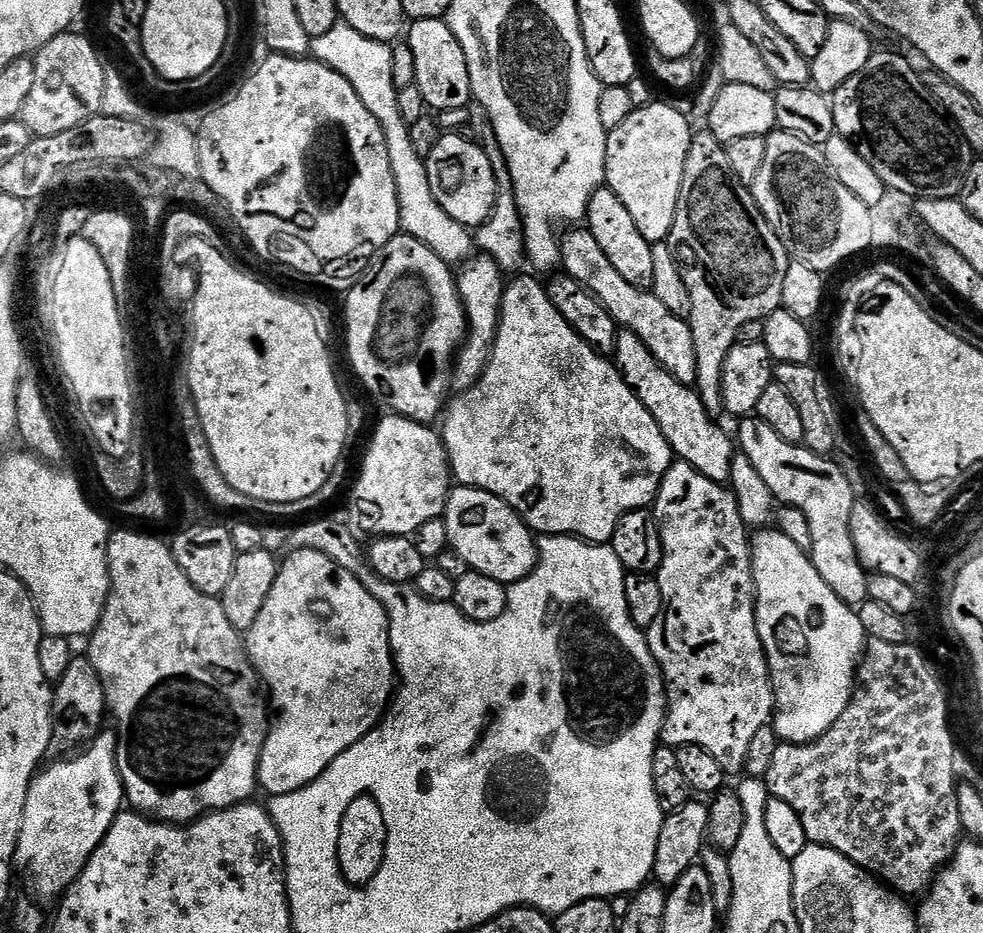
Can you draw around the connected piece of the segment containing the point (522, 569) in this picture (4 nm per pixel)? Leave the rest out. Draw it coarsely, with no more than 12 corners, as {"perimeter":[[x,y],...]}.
{"perimeter":[[453,487],[442,519],[471,571],[511,586],[537,537],[502,498]]}

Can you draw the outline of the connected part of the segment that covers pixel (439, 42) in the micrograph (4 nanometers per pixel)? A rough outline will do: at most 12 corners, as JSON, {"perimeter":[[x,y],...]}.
{"perimeter":[[447,19],[411,21],[415,84],[433,113],[473,103]]}

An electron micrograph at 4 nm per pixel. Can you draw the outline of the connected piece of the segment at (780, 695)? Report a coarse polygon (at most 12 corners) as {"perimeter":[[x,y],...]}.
{"perimeter":[[779,530],[751,537],[785,744],[852,700],[862,622]]}

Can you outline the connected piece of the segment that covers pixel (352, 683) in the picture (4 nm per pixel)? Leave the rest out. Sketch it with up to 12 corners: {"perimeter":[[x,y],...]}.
{"perimeter":[[289,551],[246,647],[274,700],[259,787],[318,779],[385,719],[388,615]]}

